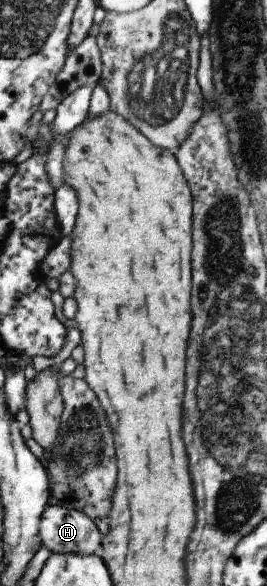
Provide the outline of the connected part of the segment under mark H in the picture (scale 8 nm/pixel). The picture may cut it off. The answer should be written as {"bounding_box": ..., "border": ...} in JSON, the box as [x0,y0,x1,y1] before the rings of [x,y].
{"bounding_box":[41,504,103,556],"border":[[[57,504],[49,506],[44,512],[44,520],[41,523],[41,538],[43,546],[54,553],[79,553],[80,555],[100,556],[103,546],[103,534],[97,528],[97,524],[90,516],[77,510],[69,510],[67,506]]]}

